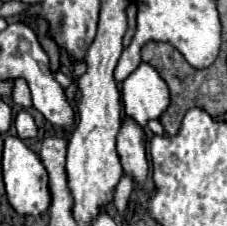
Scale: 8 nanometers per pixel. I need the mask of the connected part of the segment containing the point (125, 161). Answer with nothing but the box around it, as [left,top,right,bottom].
[117,117,147,185]

